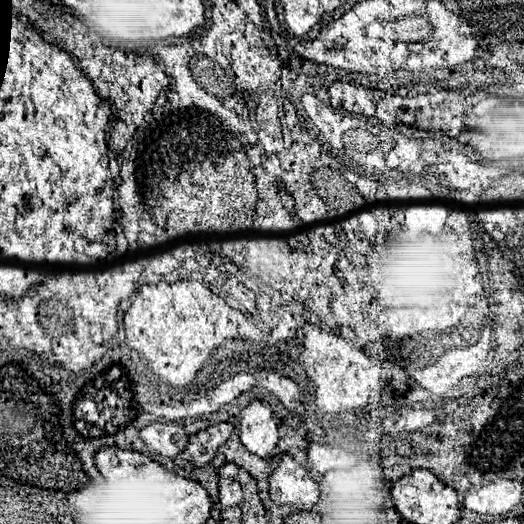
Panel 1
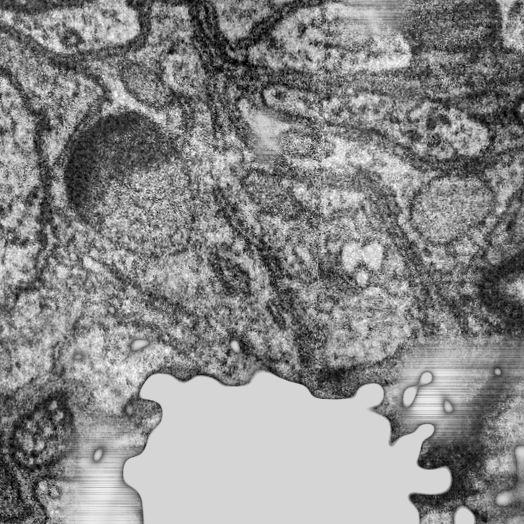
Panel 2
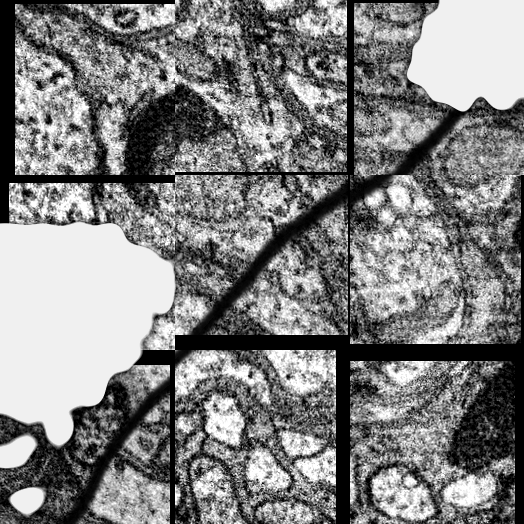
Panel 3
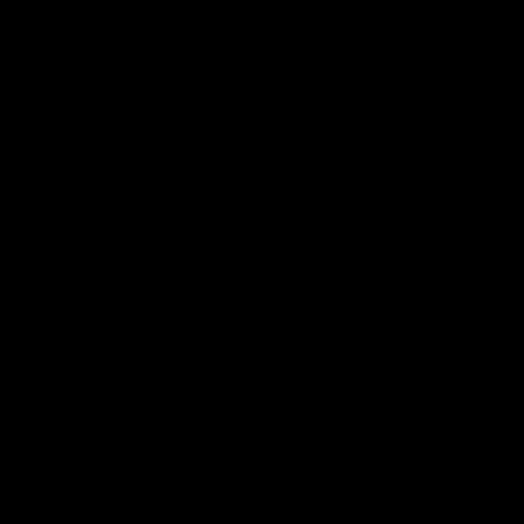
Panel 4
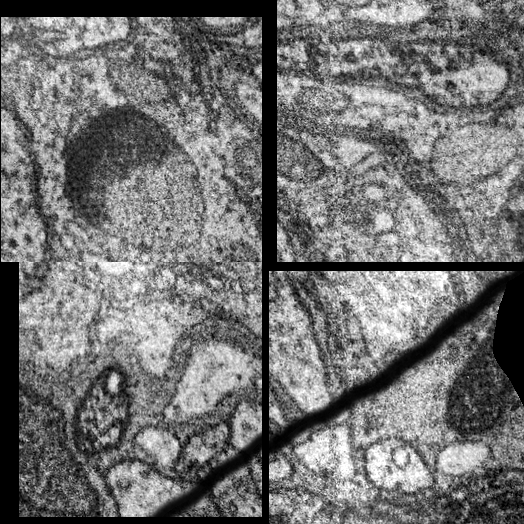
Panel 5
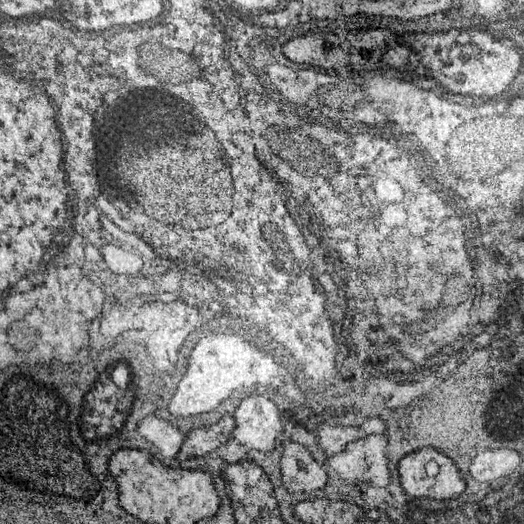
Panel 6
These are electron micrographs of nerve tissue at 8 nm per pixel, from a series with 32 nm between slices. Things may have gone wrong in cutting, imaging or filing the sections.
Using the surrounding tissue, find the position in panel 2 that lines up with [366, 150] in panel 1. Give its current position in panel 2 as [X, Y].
[300, 155]

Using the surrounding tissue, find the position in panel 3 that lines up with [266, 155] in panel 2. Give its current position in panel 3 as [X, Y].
[315, 129]

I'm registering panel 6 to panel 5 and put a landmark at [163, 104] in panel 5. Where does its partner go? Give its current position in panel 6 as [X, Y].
[193, 83]

